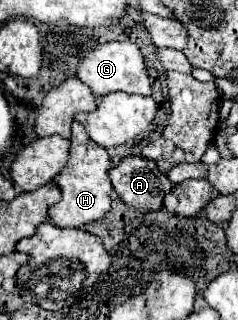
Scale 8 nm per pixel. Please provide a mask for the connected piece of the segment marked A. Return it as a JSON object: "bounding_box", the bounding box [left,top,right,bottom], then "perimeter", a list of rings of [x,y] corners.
{"bounding_box":[109,157,173,213],"perimeter":[[[125,157],[109,175],[121,201],[141,213],[159,211],[165,193],[173,187],[167,175],[157,169],[157,163],[145,157]]]}

